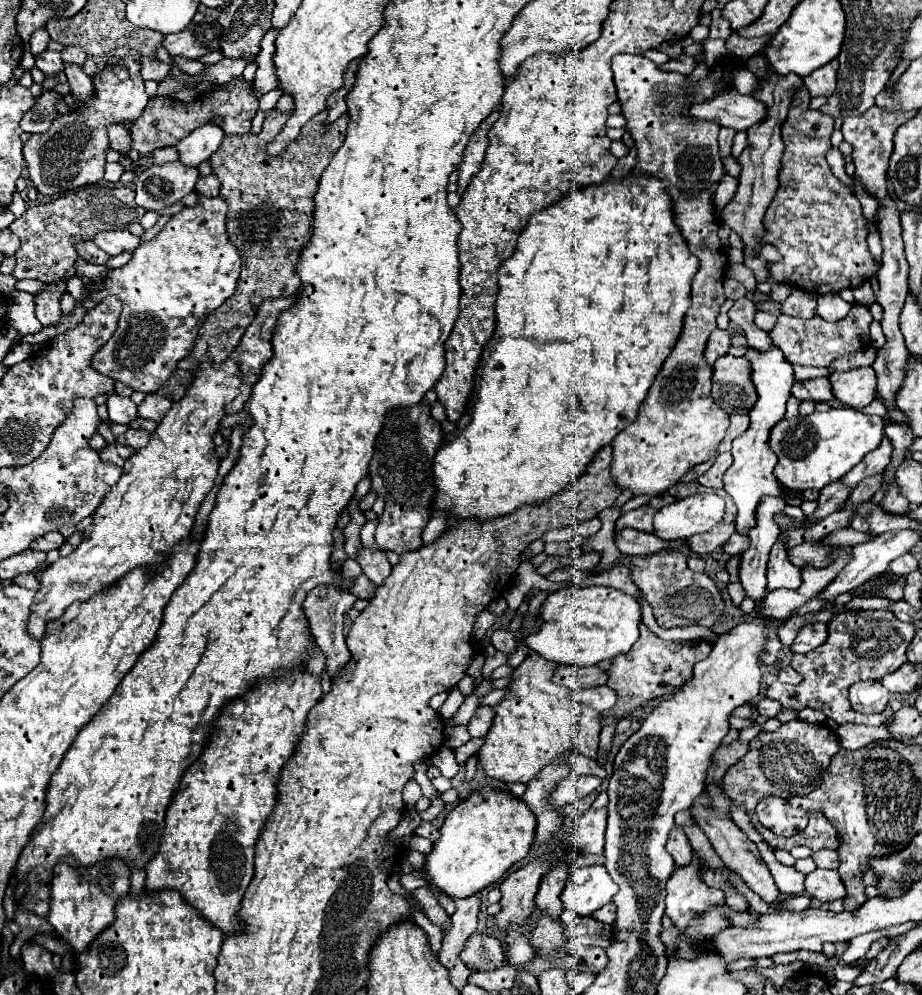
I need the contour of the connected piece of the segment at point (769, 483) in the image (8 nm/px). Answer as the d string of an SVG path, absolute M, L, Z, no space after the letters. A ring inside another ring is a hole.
M772 344L770 350L766 350L766 352L758 352L748 346L746 360L750 362L750 368L752 368L752 384L756 386L758 400L748 414L750 428L734 440L734 446L732 446L734 462L724 476L724 490L734 498L734 504L738 506L738 516L736 516L738 530L736 532L740 532L744 536L748 534L748 528L754 526L754 512L756 512L756 504L758 504L760 496L764 496L764 494L780 496L776 478L772 474L772 470L776 466L776 456L774 456L774 452L770 452L770 428L774 428L774 424L778 424L778 420L784 418L786 402L792 396L790 390L794 384L792 364L788 364L784 360L782 350L776 348L776 344Z

